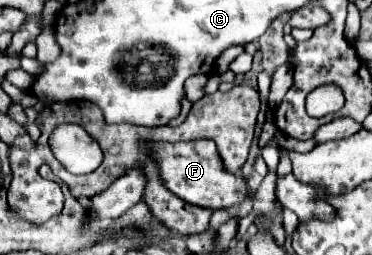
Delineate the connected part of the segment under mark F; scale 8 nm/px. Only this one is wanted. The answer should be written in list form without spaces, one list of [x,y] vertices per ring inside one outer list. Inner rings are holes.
[[[202,139],[190,143],[154,143],[148,147],[160,165],[166,187],[184,201],[190,201],[192,205],[202,205],[206,209],[224,209],[248,199],[246,179],[224,169],[214,141]]]

